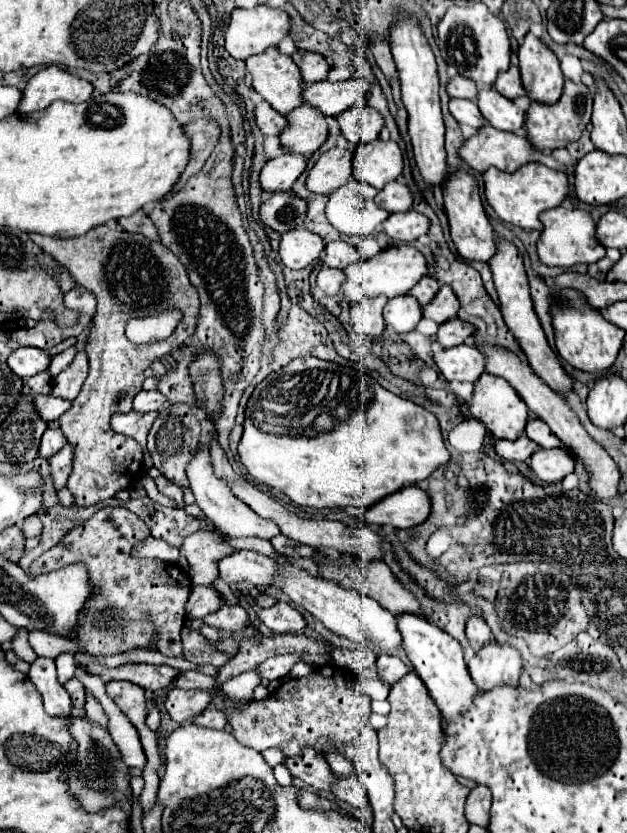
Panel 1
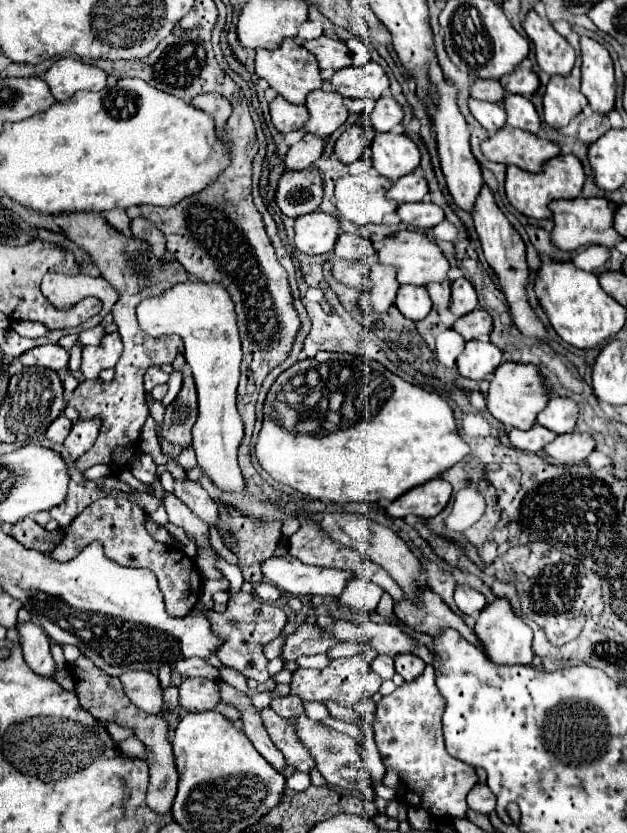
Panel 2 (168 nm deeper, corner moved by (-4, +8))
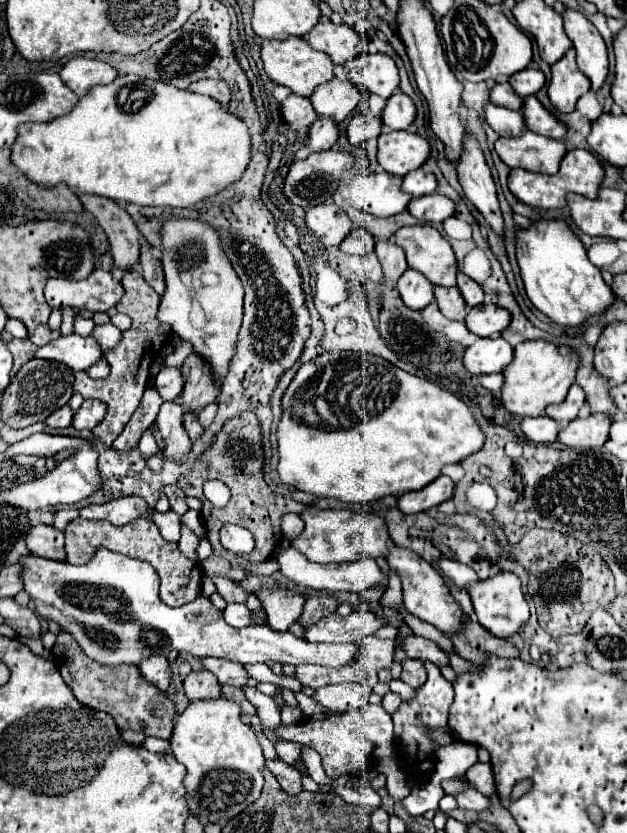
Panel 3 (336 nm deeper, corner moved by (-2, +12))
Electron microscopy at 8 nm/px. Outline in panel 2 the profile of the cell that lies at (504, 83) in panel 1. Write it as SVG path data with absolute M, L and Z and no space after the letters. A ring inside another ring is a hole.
M518 66L516 72L510 74L510 76L504 76L504 78L500 80L500 84L502 84L502 88L504 88L506 92L510 92L510 94L532 96L532 94L538 90L540 80L538 80L538 76L536 76L534 70L528 70L528 68L524 68L524 66Z

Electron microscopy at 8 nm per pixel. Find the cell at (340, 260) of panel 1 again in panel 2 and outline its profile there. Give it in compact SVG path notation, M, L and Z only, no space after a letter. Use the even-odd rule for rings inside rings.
M340 234L334 248L334 254L344 260L366 260L366 258L372 258L374 252L376 250L372 242L358 234Z

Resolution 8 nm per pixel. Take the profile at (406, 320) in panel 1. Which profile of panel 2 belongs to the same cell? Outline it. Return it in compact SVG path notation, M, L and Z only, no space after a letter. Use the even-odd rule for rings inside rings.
M406 284L406 286L400 286L400 290L398 290L396 306L406 318L416 322L416 320L422 320L424 316L428 316L428 312L432 310L432 300L424 286Z

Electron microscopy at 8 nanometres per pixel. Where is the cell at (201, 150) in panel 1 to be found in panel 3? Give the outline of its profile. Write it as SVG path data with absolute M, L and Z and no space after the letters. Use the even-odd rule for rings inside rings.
M198 80L192 82L190 88L196 94L204 94L204 96L212 96L222 108L228 108L230 102L230 88L224 80Z

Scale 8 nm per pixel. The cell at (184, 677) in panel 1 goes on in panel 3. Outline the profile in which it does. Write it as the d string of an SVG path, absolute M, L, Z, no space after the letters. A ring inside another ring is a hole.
M280 758L266 760L266 768L278 778L278 782L280 782L280 786L282 786L284 792L298 794L302 790L300 772L296 768L292 768L290 764L284 764L284 760L280 760Z

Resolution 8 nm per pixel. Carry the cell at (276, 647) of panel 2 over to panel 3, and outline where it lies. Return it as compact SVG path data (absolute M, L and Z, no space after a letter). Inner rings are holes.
M98 548L92 558L82 564L74 566L68 562L54 562L36 558L32 554L20 556L22 566L22 582L24 590L28 592L34 610L44 620L54 620L64 632L72 634L74 640L80 644L84 654L100 664L106 666L120 666L120 664L134 664L138 666L140 660L146 660L148 656L166 656L168 652L176 650L178 654L192 654L196 658L200 656L218 656L226 660L234 660L240 664L258 664L258 662L280 662L280 664L320 664L330 668L340 668L344 664L350 664L356 660L356 646L354 644L310 644L292 632L276 632L270 626L250 626L250 628L234 628L226 624L222 618L222 612L212 606L212 602L206 596L198 596L196 600L172 608L164 604L158 596L160 578L156 576L156 570L144 562L134 560L124 554L116 554L108 548Z

